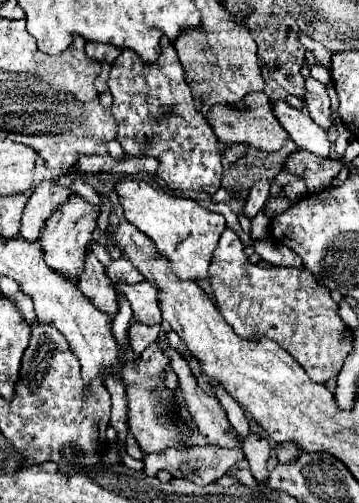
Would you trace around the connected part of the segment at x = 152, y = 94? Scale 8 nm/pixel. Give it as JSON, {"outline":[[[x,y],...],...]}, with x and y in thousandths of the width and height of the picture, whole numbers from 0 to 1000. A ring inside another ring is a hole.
{"outline":[[[451,80],[451,107],[435,127],[390,123],[368,99],[340,99],[323,115],[301,171],[318,195],[312,231],[323,235],[323,278],[357,310],[429,310],[440,318],[435,346],[485,378],[540,378],[596,386],[613,374],[618,326],[607,274],[591,250],[540,215],[540,195],[513,159],[507,127],[474,80]],[[401,270],[423,270],[423,286],[401,294]]]}

